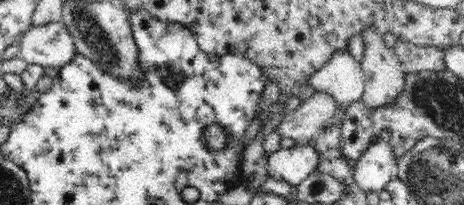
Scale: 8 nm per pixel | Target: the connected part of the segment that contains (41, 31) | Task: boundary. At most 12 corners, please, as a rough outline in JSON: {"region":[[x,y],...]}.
{"region":[[61,22],[31,26],[17,56],[60,69],[77,53]]}

